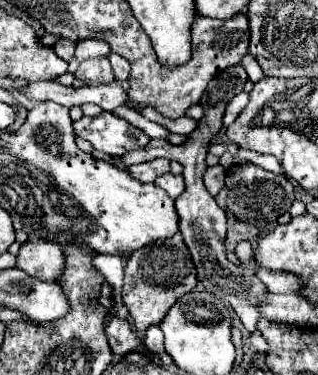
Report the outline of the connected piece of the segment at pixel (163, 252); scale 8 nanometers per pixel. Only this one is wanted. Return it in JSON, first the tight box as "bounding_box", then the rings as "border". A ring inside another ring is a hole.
{"bounding_box":[122,232,196,332],"border":[[[176,232],[174,238],[170,236],[162,242],[142,246],[142,250],[134,250],[124,268],[122,300],[128,306],[136,330],[144,332],[146,326],[150,326],[150,322],[158,324],[166,316],[170,306],[174,306],[174,302],[182,294],[190,292],[196,286],[196,282],[196,268],[180,232]]]}

